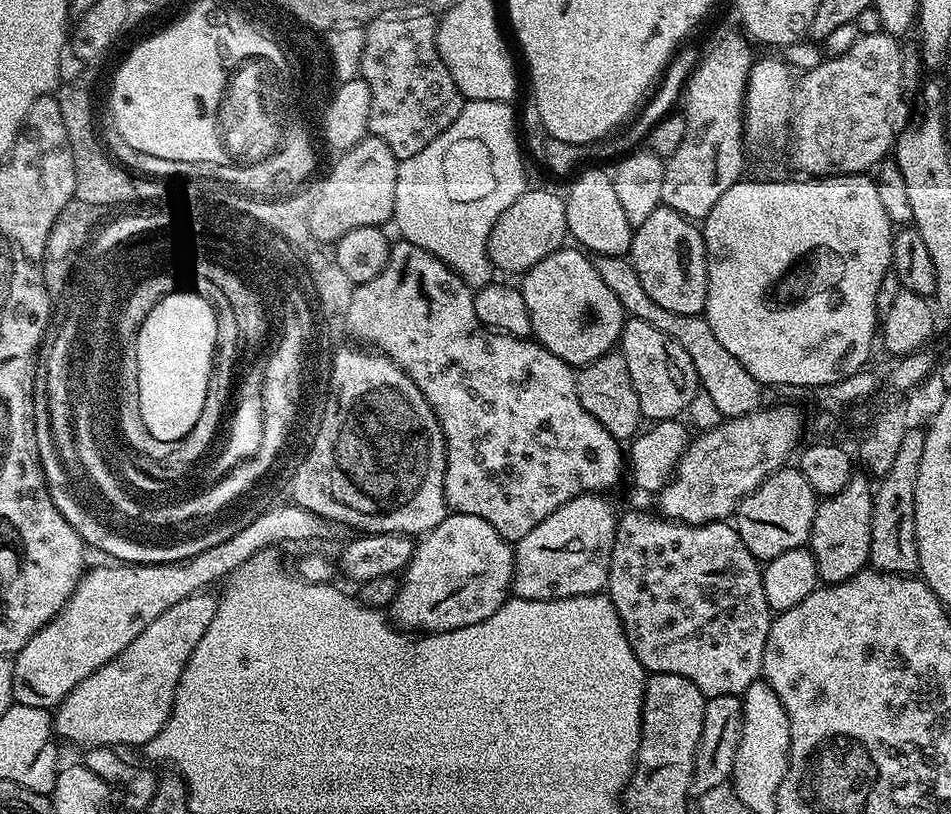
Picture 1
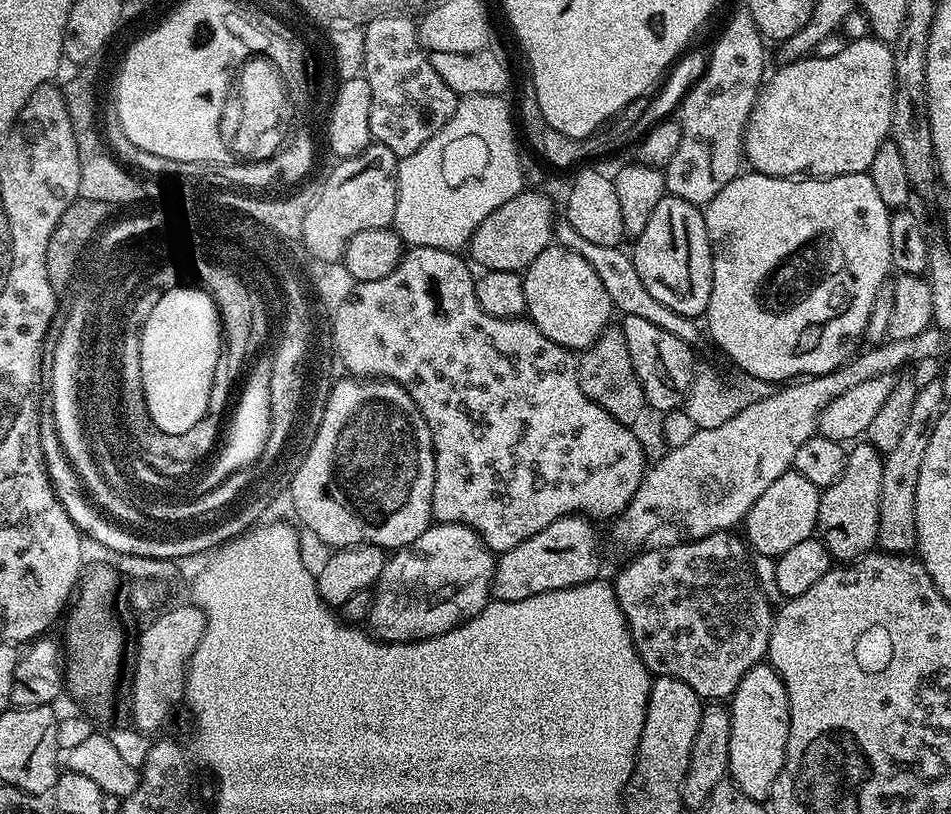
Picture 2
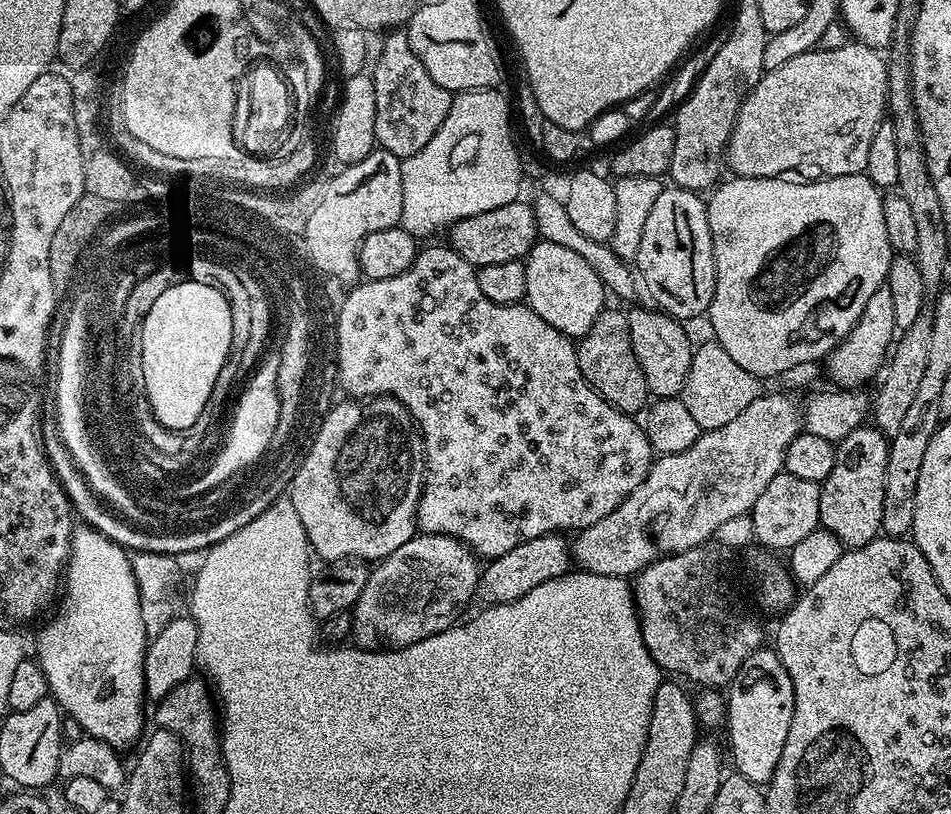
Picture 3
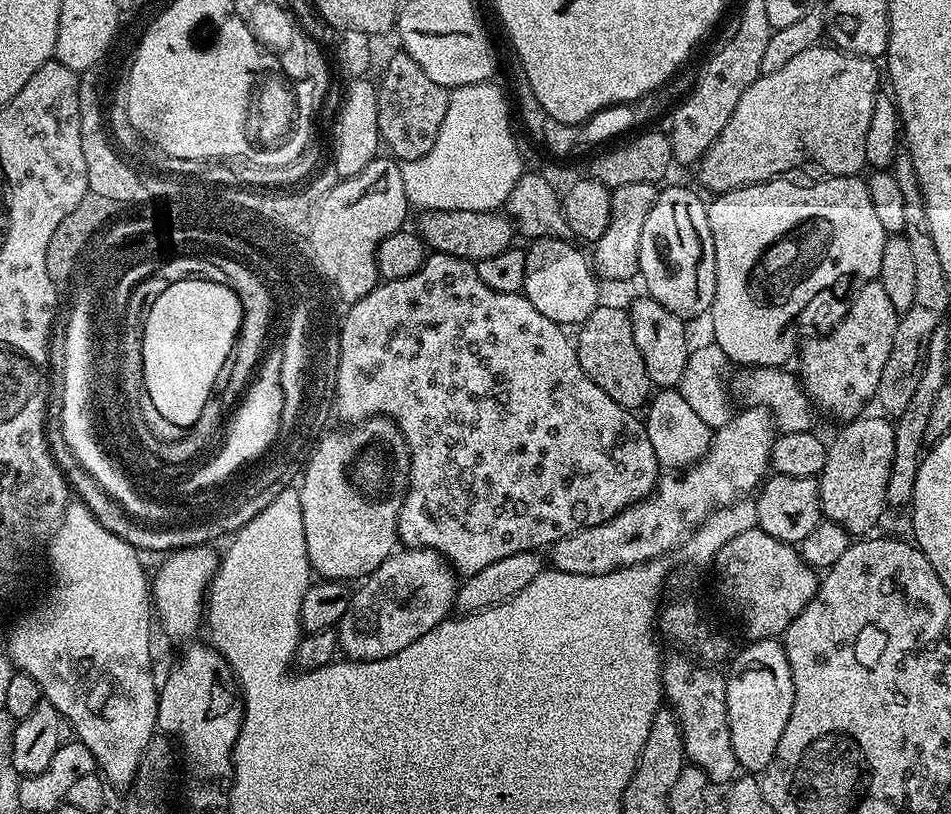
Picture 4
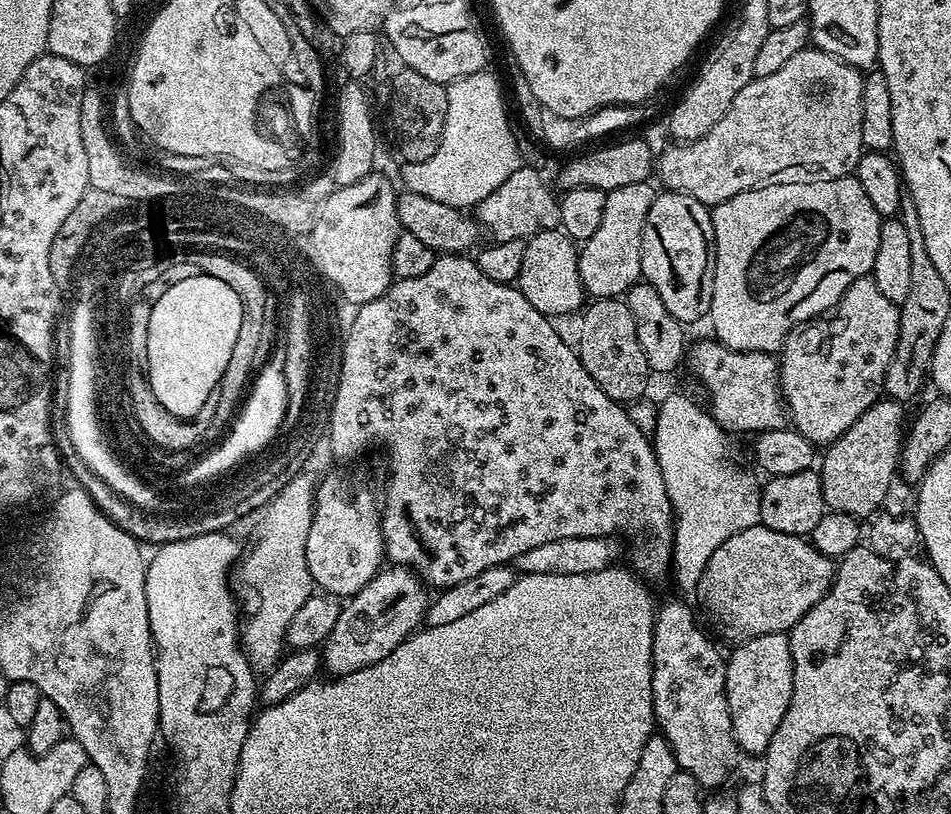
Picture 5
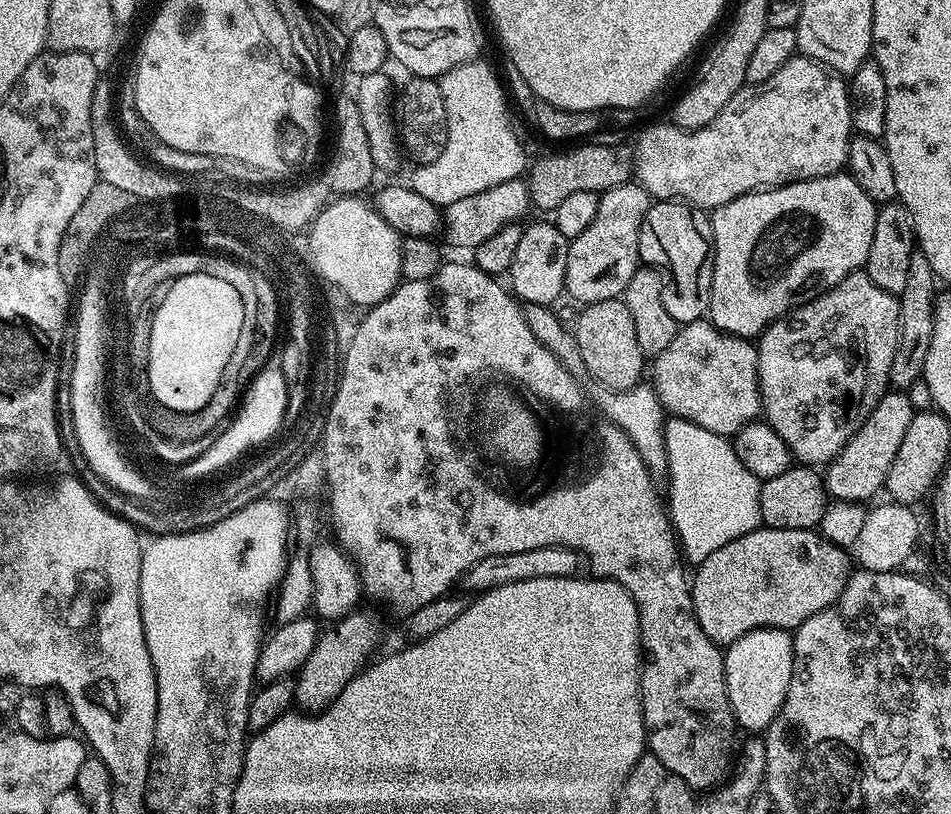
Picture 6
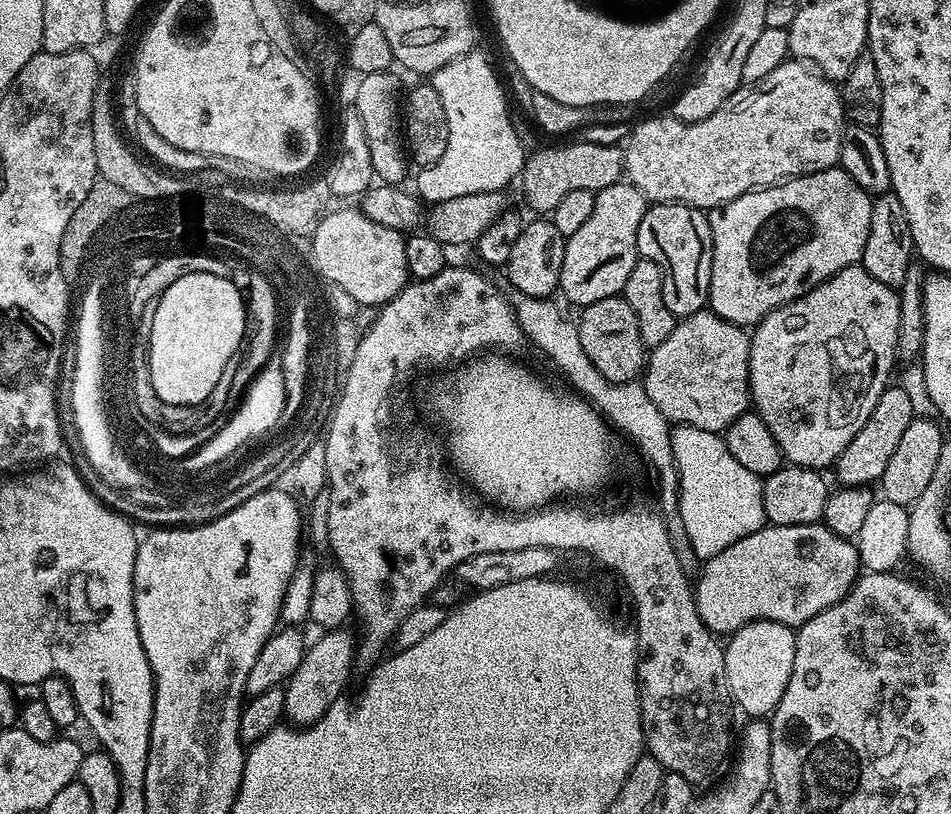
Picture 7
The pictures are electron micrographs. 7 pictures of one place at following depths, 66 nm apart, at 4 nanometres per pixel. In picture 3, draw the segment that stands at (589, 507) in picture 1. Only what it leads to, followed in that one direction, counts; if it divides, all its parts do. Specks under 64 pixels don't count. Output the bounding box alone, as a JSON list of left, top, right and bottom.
[476,535,572,606]

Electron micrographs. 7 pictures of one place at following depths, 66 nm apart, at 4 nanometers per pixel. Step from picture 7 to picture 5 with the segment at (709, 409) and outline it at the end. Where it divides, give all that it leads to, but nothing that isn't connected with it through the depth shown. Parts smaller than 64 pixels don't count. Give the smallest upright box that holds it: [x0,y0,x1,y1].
[686,338,786,434]

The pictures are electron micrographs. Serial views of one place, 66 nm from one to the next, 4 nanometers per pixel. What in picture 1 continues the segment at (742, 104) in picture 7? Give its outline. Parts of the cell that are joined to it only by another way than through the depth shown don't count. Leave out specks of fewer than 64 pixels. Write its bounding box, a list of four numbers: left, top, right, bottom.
[790,30,908,178]

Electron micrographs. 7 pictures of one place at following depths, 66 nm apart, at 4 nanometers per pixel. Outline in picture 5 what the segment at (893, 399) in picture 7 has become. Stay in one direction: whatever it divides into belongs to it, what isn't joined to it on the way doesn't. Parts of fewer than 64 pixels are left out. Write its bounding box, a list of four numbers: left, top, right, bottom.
[818,400,906,518]

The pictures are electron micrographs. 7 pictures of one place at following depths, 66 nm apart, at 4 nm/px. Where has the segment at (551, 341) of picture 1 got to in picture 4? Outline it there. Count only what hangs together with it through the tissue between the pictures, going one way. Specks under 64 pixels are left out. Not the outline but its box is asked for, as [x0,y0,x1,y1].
[522,238,601,326]

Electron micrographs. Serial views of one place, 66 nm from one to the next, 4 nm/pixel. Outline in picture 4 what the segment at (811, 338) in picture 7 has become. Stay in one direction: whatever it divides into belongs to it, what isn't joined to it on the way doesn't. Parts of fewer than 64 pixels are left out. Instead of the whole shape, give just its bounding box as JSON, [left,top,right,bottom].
[798,278,900,422]

